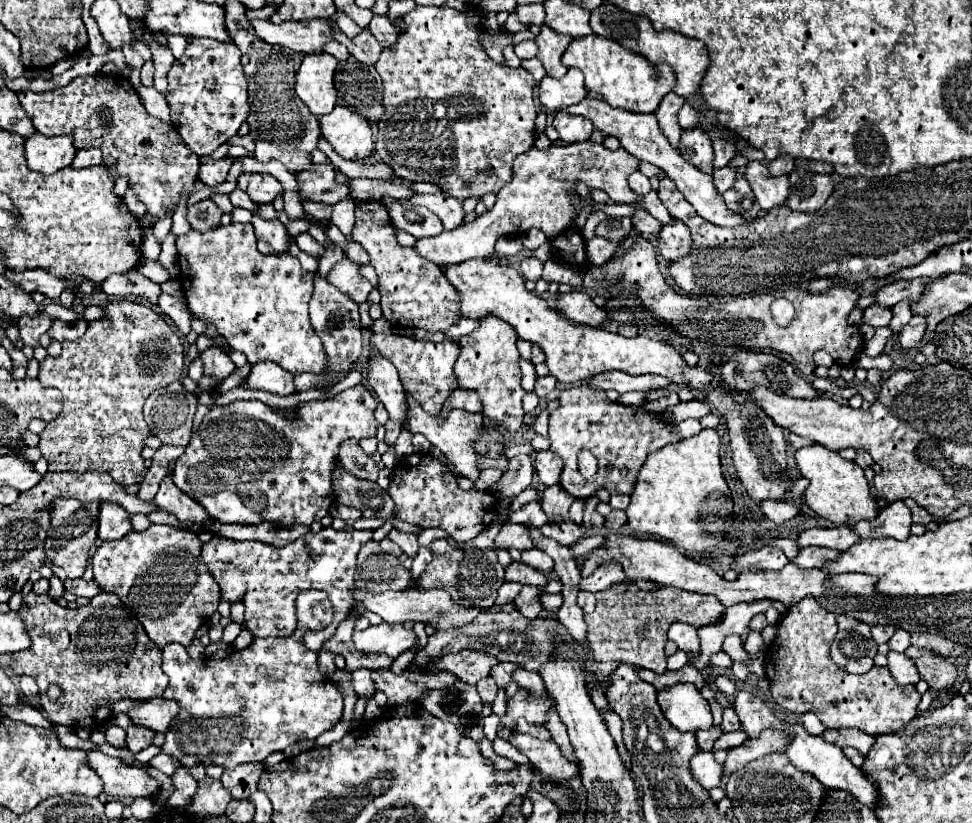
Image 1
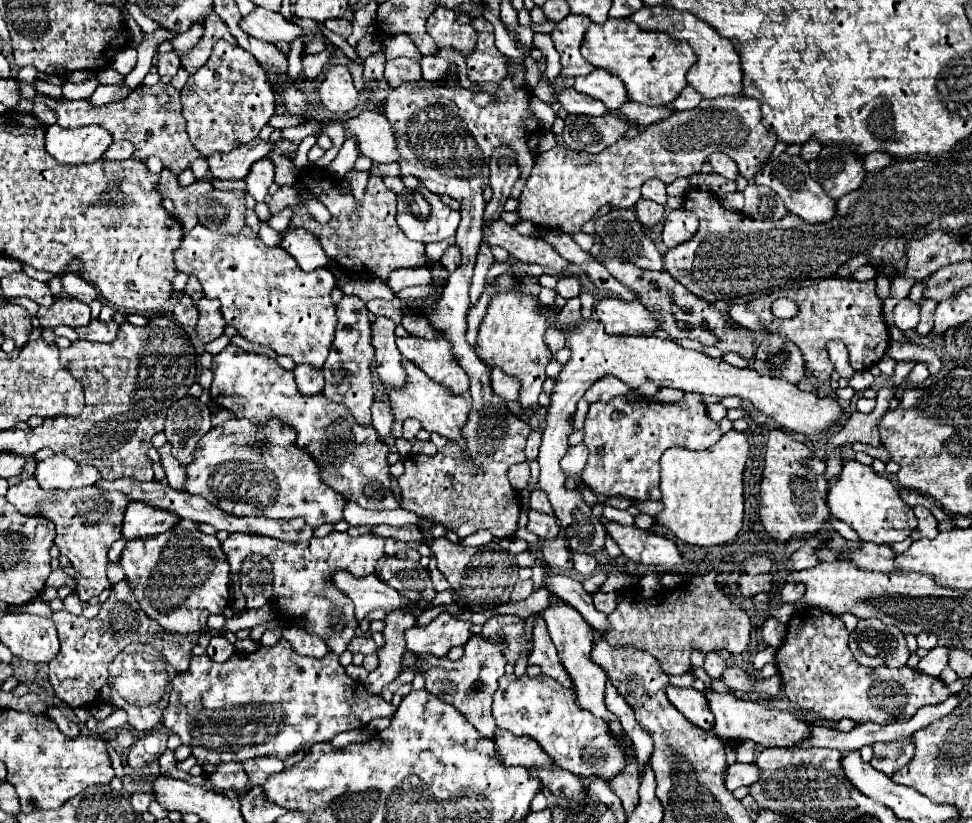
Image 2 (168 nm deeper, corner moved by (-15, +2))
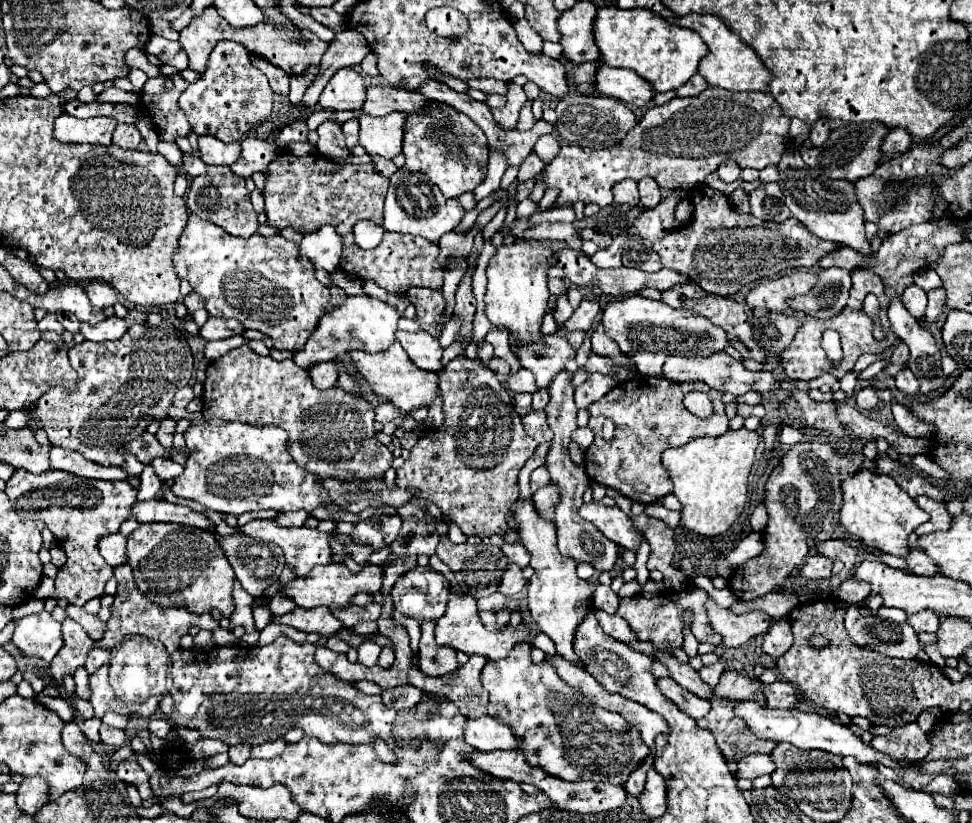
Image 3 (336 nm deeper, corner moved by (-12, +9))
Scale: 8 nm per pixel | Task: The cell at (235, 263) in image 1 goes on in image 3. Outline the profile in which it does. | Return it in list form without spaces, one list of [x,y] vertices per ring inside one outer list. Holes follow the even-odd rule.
[[[192,213],[180,237],[176,273],[182,279],[188,279],[192,289],[204,297],[208,313],[236,317],[246,329],[258,329],[266,333],[274,341],[276,349],[300,351],[326,313],[326,305],[330,305],[330,289],[316,279],[314,265],[310,261],[300,261],[296,253],[298,245],[294,241],[286,241],[280,235],[262,237],[260,233],[254,233],[248,239],[234,237],[224,233],[224,229],[218,225],[212,225],[210,221],[204,221]]]

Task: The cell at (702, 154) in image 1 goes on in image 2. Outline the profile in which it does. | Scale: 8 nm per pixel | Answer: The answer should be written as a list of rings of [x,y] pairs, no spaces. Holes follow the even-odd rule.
[[[721,152],[711,154],[709,162],[711,162],[711,166],[713,166],[713,170],[715,170],[717,174],[721,174],[721,176],[725,176],[725,178],[729,178],[729,180],[735,180],[735,178],[739,176],[737,164],[735,164],[731,158],[727,158],[725,154],[721,154]]]

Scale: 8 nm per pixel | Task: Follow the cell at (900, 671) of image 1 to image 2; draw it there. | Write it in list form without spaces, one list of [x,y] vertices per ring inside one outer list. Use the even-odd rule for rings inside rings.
[[[937,646],[937,648],[929,650],[929,654],[919,660],[917,670],[919,672],[927,672],[929,676],[939,676],[947,668],[949,652],[951,652],[949,646]]]

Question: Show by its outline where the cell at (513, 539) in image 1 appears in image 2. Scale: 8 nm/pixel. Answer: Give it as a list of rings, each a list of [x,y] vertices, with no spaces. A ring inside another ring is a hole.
[[[531,510],[529,512],[527,530],[533,532],[533,534],[537,534],[541,540],[545,540],[545,538],[557,538],[559,524],[557,524],[557,520],[555,520],[553,514],[545,514],[545,512]]]

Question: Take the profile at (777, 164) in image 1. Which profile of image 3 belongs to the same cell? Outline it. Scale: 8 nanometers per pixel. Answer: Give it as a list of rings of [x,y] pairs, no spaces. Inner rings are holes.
[[[816,121],[816,125],[812,125],[812,131],[810,131],[812,145],[820,147],[828,139],[828,133],[830,133],[830,129],[828,129],[826,121]]]

